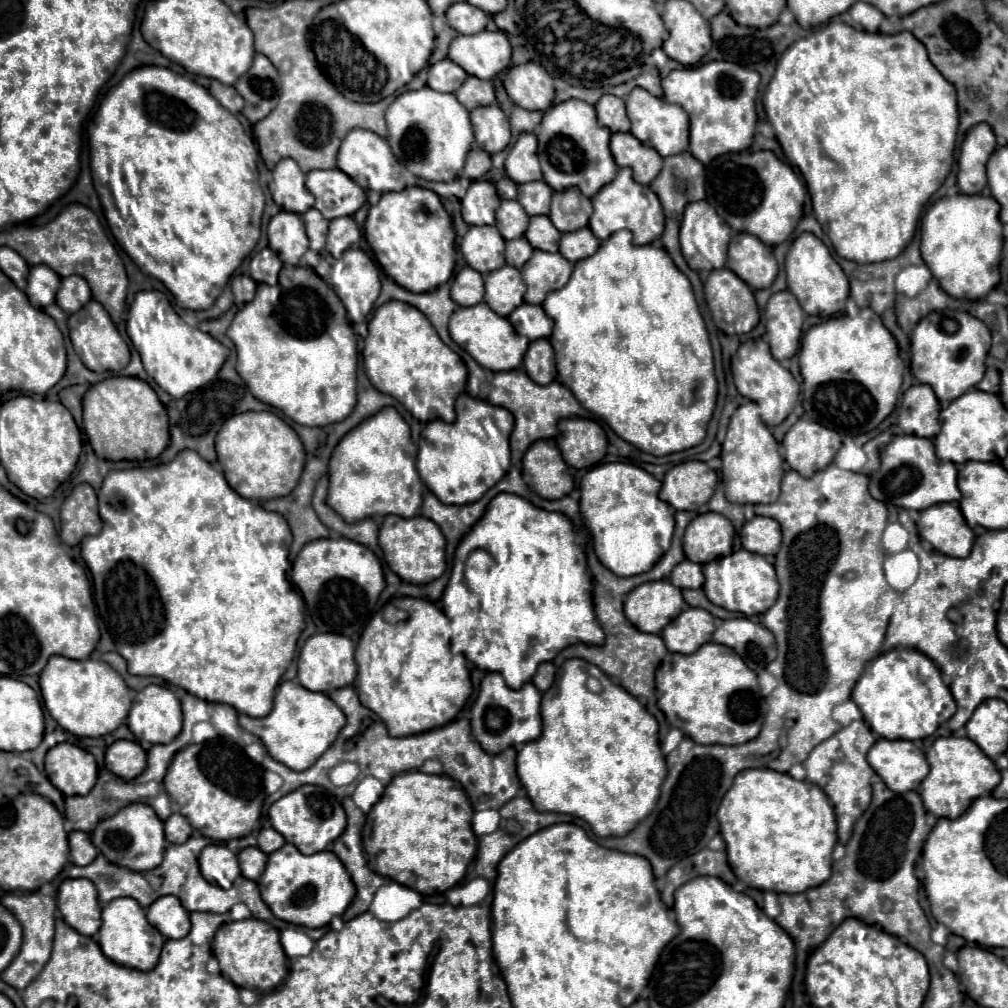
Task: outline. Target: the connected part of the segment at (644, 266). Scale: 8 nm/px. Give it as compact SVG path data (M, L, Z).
M618 230L610 238L600 240L600 243L600 250L592 258L584 258L584 260L574 264L574 272L572 272L568 284L564 288L560 288L560 290L550 292L546 296L546 300L544 300L544 304L542 304L546 314L550 318L554 318L554 332L550 336L550 342L552 342L552 348L556 352L558 378L560 378L560 382L564 386L570 388L576 394L578 402L584 408L588 408L592 414L596 414L602 420L606 420L606 424L620 438L624 438L626 442L634 444L636 448L640 448L644 452L650 452L654 456L666 456L666 454L672 454L672 452L688 450L688 448L692 448L692 446L696 446L696 444L700 444L704 440L706 428L708 428L708 422L712 418L718 394L712 346L710 346L710 338L708 338L708 332L706 332L704 318L700 316L700 310L698 310L692 286L690 286L690 280L674 266L672 258L668 258L668 252L664 248L654 248L652 242L650 244L642 244L642 246L634 246L630 230Z

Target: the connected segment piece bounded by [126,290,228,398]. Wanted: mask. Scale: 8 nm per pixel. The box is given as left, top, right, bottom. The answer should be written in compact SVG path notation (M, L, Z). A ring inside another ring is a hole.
M156 290L136 294L128 314L126 332L134 348L140 352L146 374L172 398L182 398L184 394L190 394L200 386L206 386L212 378L216 378L218 370L228 358L226 346L222 346L210 334L188 326L174 312L168 298Z

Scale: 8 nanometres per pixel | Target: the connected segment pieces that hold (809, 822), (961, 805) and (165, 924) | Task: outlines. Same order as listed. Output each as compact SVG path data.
M770 768L742 770L736 774L716 816L726 842L728 864L748 886L796 894L830 878L836 816L828 796L816 784L794 780Z
M938 738L926 752L926 760L930 764L930 774L920 784L920 796L924 808L938 818L958 818L976 798L992 794L1000 784L998 768L970 738Z
M176 896L158 898L148 906L146 916L166 938L184 938L190 932L190 912L184 910Z

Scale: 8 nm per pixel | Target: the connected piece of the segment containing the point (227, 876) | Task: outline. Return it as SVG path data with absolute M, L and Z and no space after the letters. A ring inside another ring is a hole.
M224 844L206 846L202 850L198 862L200 862L202 876L214 886L228 890L228 888L232 888L234 880L240 876L238 858Z

